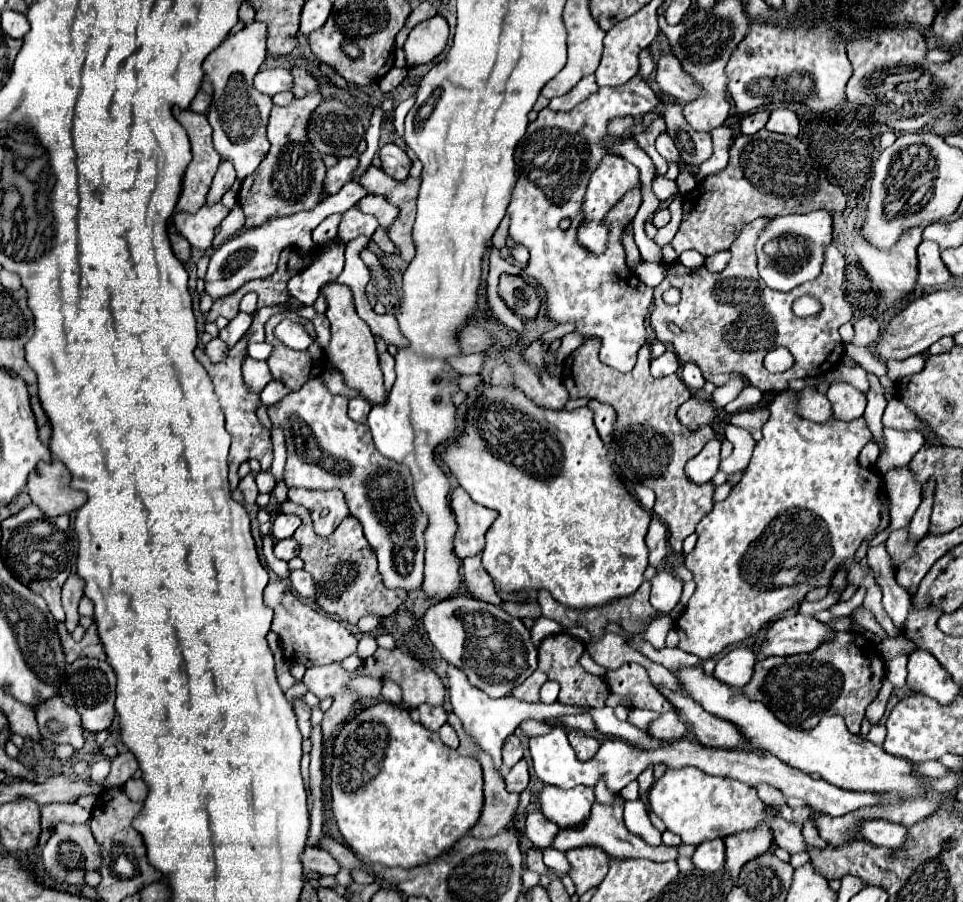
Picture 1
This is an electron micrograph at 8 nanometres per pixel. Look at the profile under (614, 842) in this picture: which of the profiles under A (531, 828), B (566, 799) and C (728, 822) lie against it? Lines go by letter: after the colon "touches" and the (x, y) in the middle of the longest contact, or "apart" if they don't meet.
A: touches (554, 837)
B: touches (582, 822)
C: touches (689, 844)

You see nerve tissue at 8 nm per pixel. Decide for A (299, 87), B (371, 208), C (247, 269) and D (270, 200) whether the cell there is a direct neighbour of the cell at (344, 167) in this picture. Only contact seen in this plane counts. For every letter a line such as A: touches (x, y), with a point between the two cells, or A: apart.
A: apart
B: apart
C: touches (339, 189)
D: touches (323, 179)

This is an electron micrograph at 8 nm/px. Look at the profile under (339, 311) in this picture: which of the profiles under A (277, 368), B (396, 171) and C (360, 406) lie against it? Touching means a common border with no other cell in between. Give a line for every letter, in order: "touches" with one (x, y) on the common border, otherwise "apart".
A: touches (323, 357)
B: apart
C: touches (365, 399)

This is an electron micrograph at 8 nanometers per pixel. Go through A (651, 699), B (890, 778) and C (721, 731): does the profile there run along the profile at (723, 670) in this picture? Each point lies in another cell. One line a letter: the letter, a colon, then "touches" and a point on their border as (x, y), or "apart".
A: apart
B: touches (725, 682)
C: apart

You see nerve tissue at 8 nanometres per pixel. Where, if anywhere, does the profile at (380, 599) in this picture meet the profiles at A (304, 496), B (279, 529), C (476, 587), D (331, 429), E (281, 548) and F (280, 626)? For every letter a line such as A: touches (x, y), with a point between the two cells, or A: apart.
A: touches (311, 519)
B: touches (296, 515)
C: apart
D: touches (375, 555)
E: touches (298, 544)
F: touches (336, 618)

